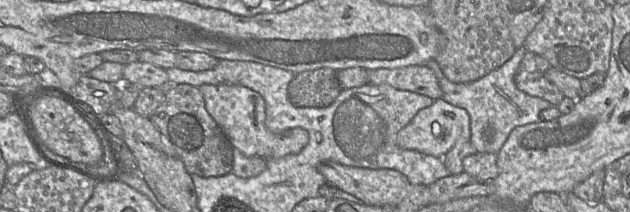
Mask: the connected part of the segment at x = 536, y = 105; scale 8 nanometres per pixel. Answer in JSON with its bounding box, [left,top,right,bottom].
[438,45,553,154]

